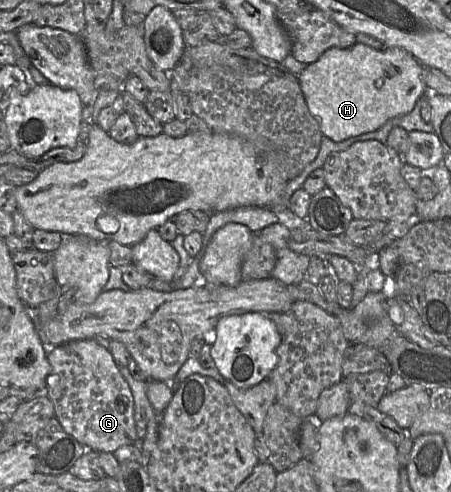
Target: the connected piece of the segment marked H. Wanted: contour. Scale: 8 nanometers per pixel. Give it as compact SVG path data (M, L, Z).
M358 42L349 48L326 50L317 61L308 64L297 75L297 80L322 134L335 142L374 131L388 120L409 113L428 91L423 80L423 65L410 53L389 46L377 50Z

